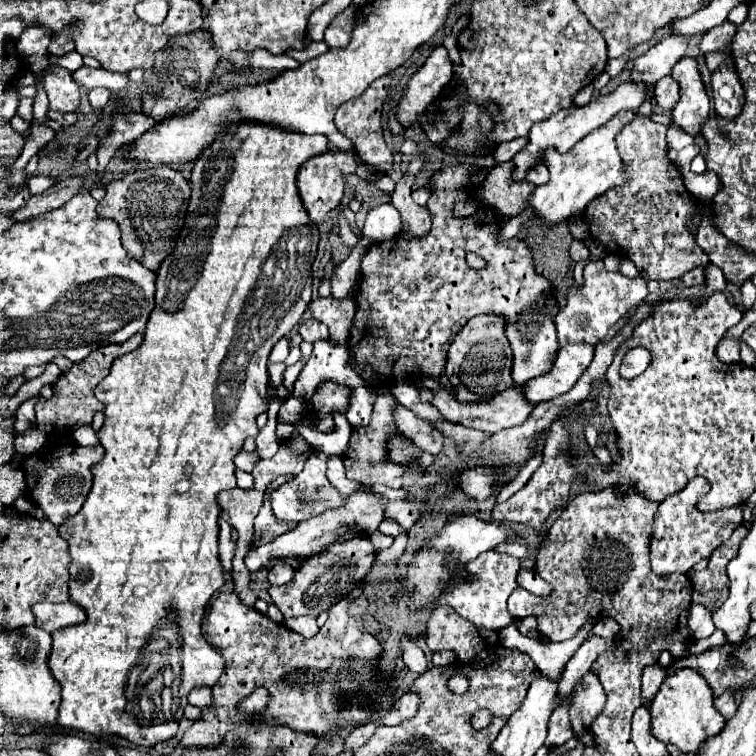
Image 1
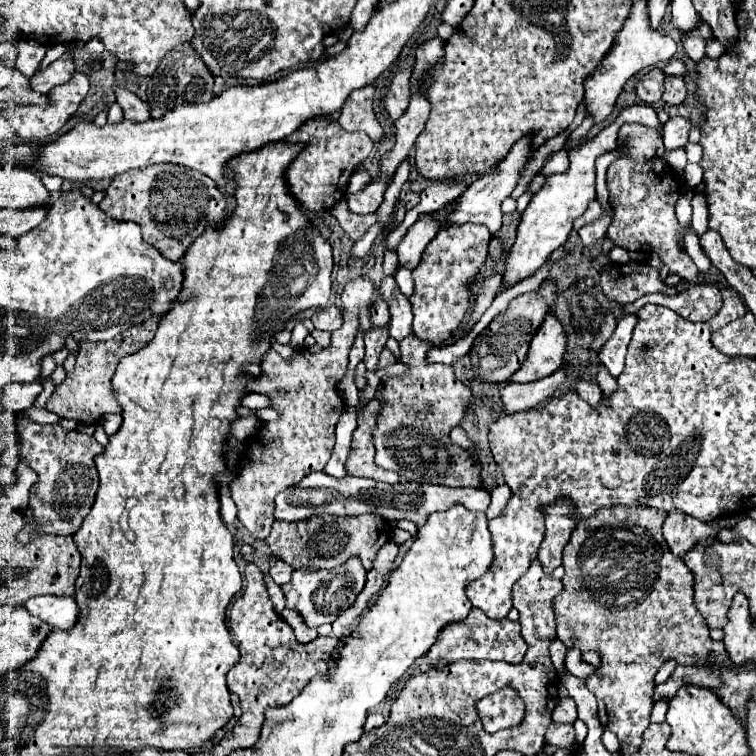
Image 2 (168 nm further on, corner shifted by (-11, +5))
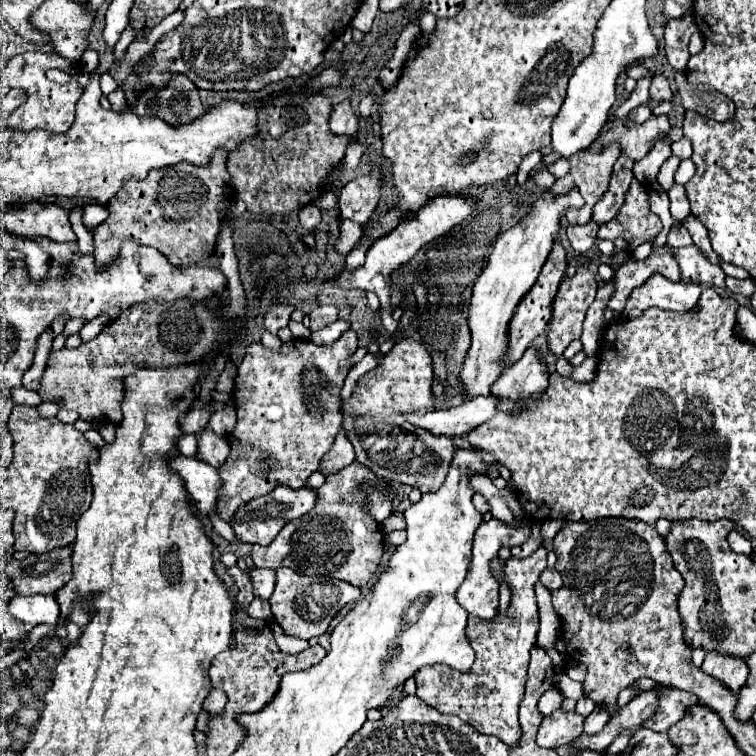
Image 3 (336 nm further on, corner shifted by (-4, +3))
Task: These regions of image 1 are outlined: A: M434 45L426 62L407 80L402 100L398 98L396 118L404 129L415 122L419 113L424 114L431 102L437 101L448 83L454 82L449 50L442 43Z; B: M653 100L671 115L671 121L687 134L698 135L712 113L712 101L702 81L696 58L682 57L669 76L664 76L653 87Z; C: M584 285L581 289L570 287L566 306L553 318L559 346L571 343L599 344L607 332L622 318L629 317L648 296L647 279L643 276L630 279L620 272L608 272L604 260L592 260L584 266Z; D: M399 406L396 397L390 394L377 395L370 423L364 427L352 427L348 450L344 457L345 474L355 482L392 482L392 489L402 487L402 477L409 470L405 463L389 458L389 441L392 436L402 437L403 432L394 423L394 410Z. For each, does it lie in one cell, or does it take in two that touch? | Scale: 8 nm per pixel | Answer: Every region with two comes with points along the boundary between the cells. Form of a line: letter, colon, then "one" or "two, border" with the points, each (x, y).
A: one
B: two, border (671, 75), (679, 85), (679, 99), (669, 113)
C: one
D: one

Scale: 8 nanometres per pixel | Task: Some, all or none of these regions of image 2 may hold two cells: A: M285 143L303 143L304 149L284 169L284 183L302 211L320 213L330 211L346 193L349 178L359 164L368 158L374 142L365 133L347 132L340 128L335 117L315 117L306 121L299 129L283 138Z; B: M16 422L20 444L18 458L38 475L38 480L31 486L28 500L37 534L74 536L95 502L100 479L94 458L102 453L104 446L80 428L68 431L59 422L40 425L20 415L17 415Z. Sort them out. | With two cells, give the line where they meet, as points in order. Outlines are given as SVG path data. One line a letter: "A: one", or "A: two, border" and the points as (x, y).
A: one
B: one

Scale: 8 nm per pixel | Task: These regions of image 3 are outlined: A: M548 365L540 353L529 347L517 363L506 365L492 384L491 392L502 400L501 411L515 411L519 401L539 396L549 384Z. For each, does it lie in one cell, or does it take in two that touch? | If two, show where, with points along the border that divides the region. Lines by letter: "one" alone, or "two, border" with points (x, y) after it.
A: one

